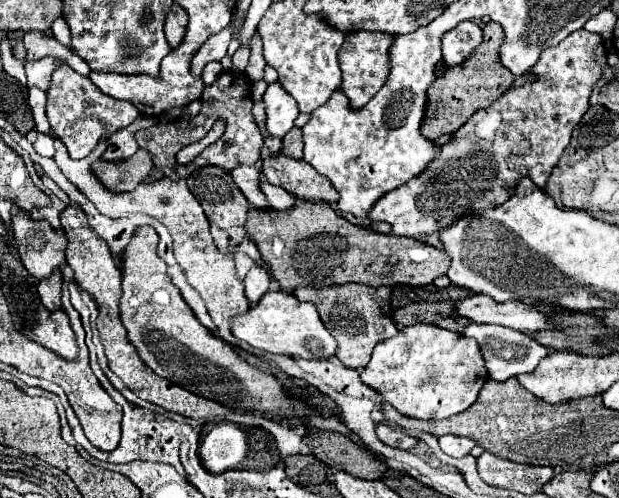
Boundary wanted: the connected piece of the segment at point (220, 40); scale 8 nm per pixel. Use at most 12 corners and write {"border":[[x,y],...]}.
{"border":[[225,27],[211,35],[193,57],[191,71],[201,77],[209,61],[221,61],[231,41],[231,29]]}

